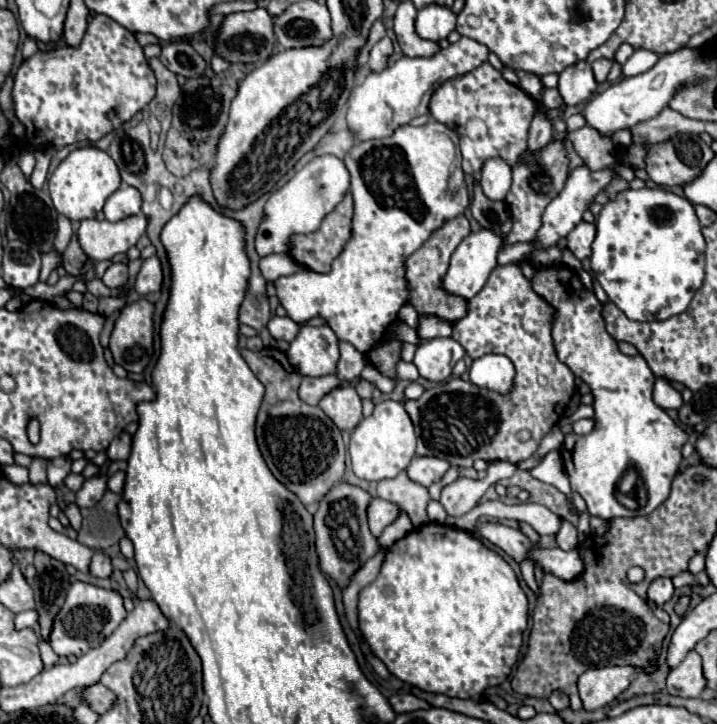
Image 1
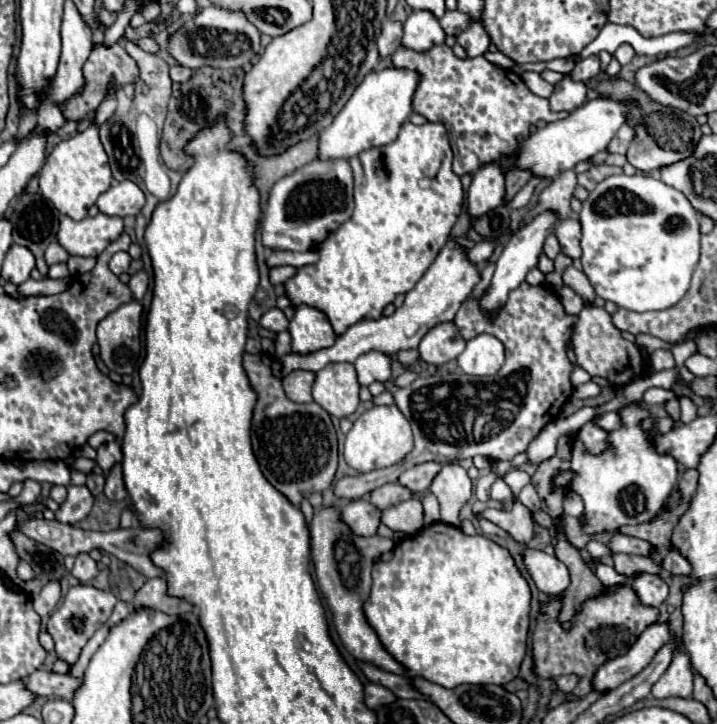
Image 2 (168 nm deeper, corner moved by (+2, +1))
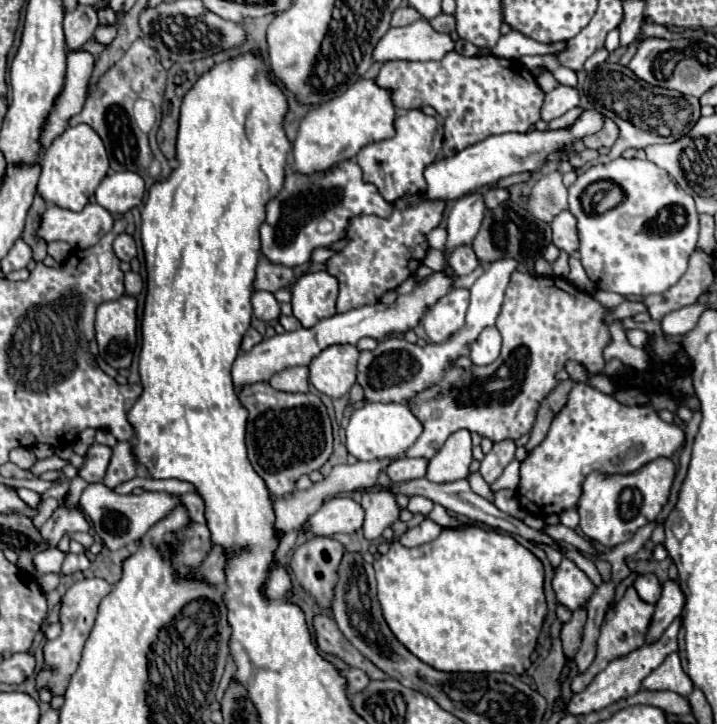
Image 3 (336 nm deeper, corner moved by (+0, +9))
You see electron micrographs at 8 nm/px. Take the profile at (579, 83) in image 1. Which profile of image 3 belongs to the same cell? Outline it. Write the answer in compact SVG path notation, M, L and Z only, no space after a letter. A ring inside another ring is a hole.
M559 85L557 89L553 89L545 95L545 103L541 107L541 119L549 123L577 105L579 105L579 91L573 87Z

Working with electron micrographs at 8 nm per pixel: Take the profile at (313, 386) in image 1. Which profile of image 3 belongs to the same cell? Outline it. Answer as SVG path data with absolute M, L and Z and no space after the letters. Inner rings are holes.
M289 367L287 371L279 371L269 379L269 385L277 391L289 393L305 393L309 391L309 369L307 367Z

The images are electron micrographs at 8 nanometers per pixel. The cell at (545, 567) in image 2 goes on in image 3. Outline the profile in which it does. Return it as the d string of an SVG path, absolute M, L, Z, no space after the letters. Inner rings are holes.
M563 559L561 565L555 569L553 589L557 601L569 607L571 611L575 611L587 605L587 601L595 591L595 585L571 559Z

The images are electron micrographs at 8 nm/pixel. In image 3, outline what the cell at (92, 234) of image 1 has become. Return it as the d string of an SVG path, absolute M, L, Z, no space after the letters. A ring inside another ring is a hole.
M87 203L77 213L51 205L45 209L37 233L47 243L65 241L71 247L87 249L95 245L111 227L113 227L111 213L99 207L97 203Z

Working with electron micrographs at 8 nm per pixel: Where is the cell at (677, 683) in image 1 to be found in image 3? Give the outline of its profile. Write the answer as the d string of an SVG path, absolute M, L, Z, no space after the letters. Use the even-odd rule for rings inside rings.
M671 653L651 675L647 675L643 687L649 691L675 691L683 697L689 697L693 691L693 683L683 671L677 653Z

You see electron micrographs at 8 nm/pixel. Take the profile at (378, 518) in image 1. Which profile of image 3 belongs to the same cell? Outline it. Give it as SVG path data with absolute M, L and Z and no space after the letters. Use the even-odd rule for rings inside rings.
M333 497L323 503L323 507L311 515L303 529L309 529L315 535L337 535L353 533L361 529L365 513L357 501L351 497Z

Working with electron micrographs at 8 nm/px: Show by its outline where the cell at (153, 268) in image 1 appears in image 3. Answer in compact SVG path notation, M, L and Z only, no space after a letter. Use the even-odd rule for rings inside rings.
M133 271L125 273L125 293L127 295L133 295L133 297L139 295L141 287L143 287L143 281L141 281L141 277L137 273L133 273Z

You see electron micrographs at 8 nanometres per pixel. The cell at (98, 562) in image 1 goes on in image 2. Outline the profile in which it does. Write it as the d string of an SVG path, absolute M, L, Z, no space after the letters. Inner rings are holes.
M85 553L85 555L77 555L75 567L73 567L71 573L73 573L81 583L87 583L87 581L91 581L91 579L97 577L99 569L97 569L97 563L89 557L89 553Z

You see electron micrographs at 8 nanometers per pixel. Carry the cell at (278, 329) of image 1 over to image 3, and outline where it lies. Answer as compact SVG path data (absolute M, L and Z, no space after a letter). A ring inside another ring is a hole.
M253 291L251 307L253 315L261 321L273 321L279 317L279 303L269 291Z

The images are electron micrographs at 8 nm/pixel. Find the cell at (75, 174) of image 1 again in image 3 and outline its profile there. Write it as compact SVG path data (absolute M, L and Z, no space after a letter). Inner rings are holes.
M89 125L67 127L43 153L37 193L47 203L53 203L69 211L81 211L89 203L89 197L95 193L97 185L103 181L107 171L109 171L107 151L99 135L95 135L95 131Z

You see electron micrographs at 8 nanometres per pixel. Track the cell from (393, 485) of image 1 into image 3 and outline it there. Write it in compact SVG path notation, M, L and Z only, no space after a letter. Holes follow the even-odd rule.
M389 491L363 493L361 507L365 511L363 535L369 541L379 539L383 529L387 525L393 525L399 519L399 507L395 503L395 495L389 493Z

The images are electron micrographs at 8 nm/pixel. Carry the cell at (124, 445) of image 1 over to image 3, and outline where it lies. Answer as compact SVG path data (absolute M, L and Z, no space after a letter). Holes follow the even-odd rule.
M93 443L85 453L85 465L79 469L79 477L87 483L101 483L111 459L111 447Z

